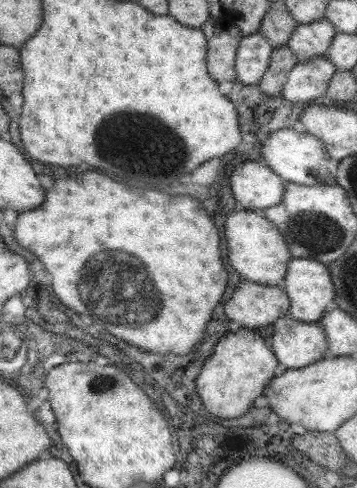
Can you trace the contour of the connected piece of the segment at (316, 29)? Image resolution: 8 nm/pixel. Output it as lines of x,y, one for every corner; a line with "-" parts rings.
325,18
307,24
297,24
285,46
290,48
298,62
307,61
313,57
324,56
336,32
335,27

